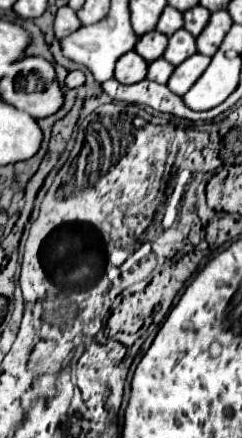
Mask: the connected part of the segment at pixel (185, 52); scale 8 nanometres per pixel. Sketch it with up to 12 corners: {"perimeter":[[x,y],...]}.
{"perimeter":[[179,29],[169,37],[163,59],[179,65],[197,51],[195,37]]}

